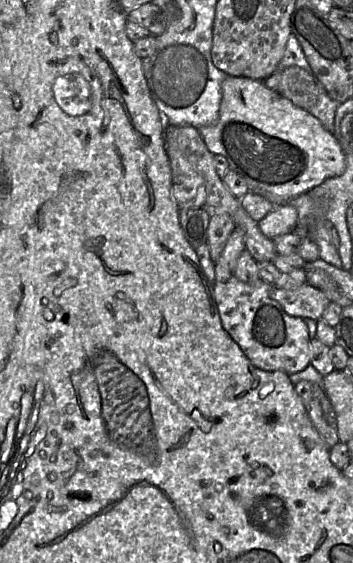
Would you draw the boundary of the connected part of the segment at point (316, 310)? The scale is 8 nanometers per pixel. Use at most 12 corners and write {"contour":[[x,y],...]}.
{"contour":[[307,282],[273,287],[271,297],[290,316],[319,320],[331,302]]}

